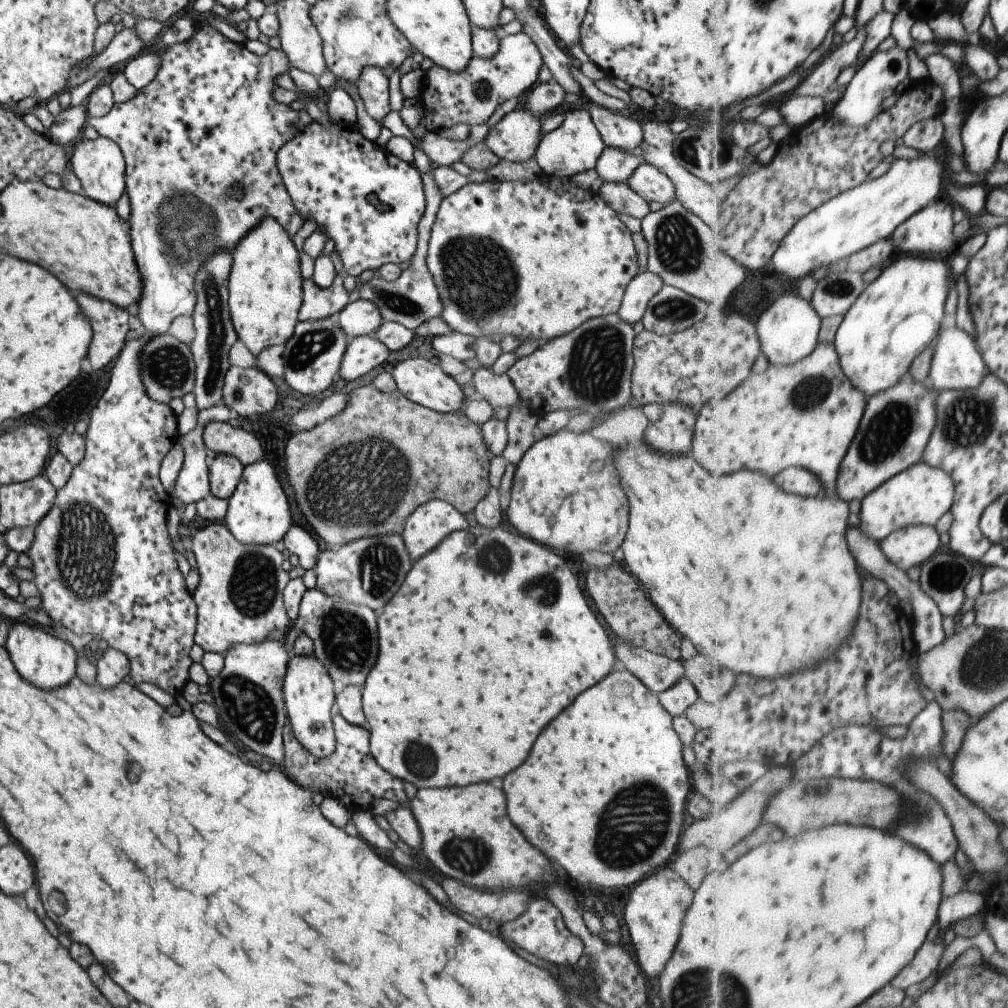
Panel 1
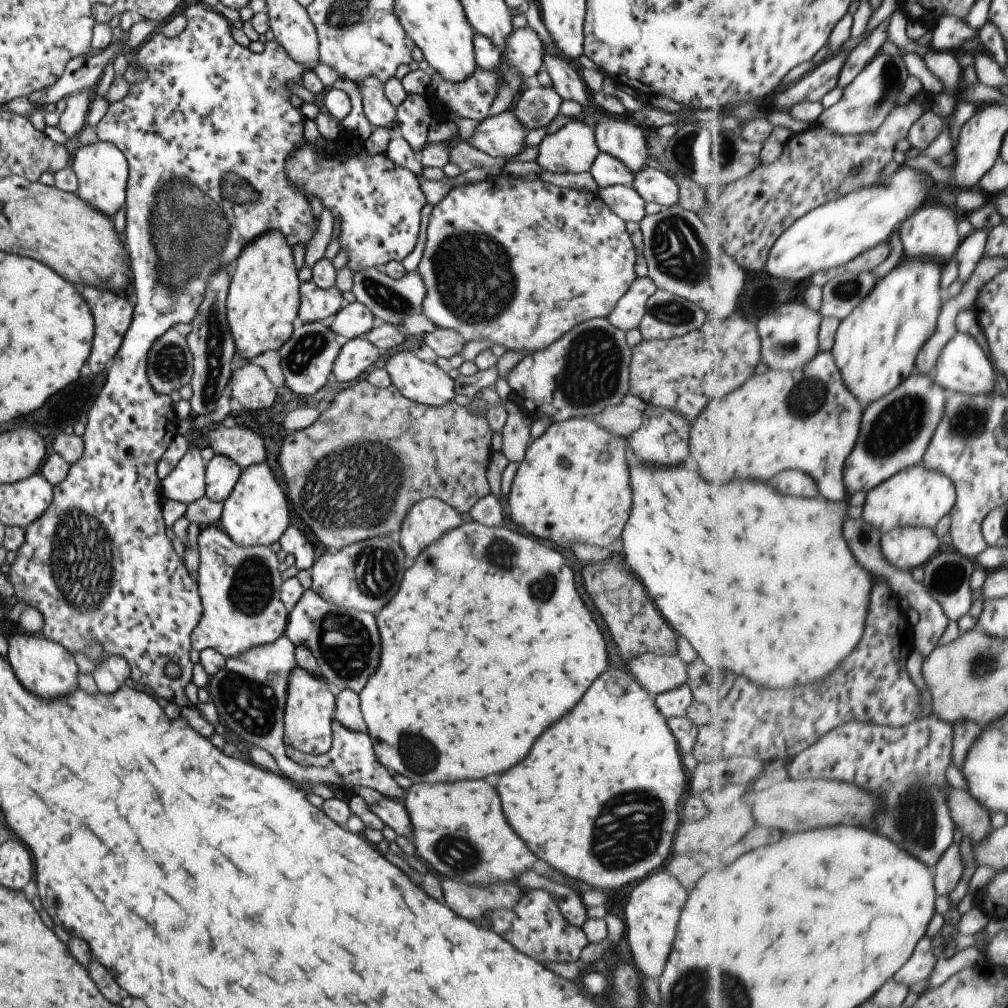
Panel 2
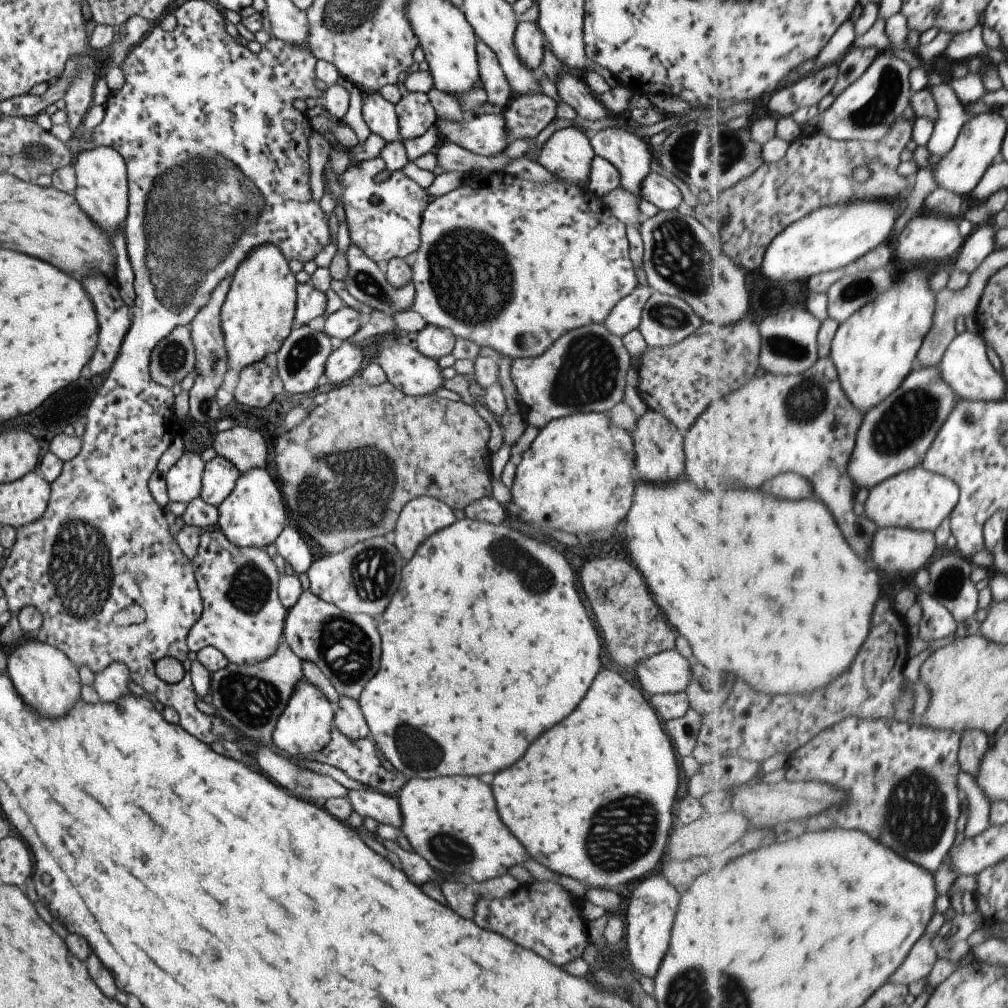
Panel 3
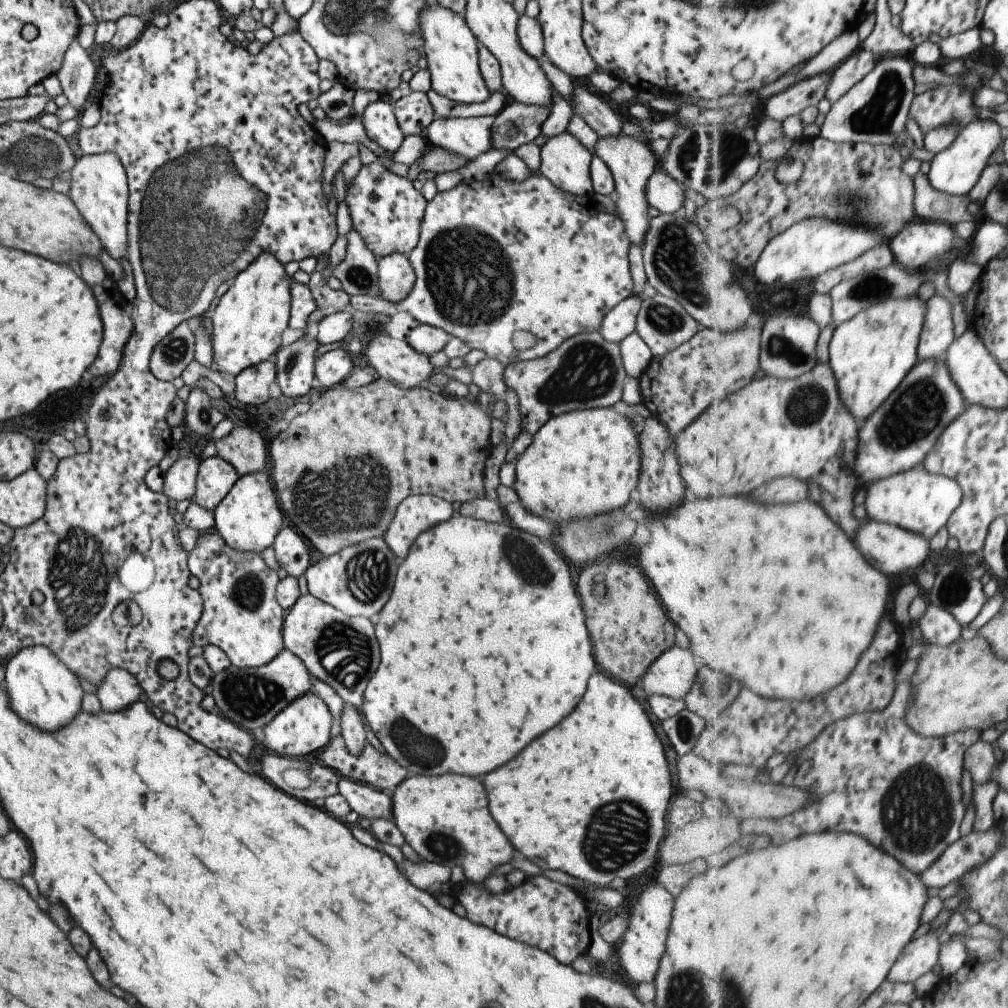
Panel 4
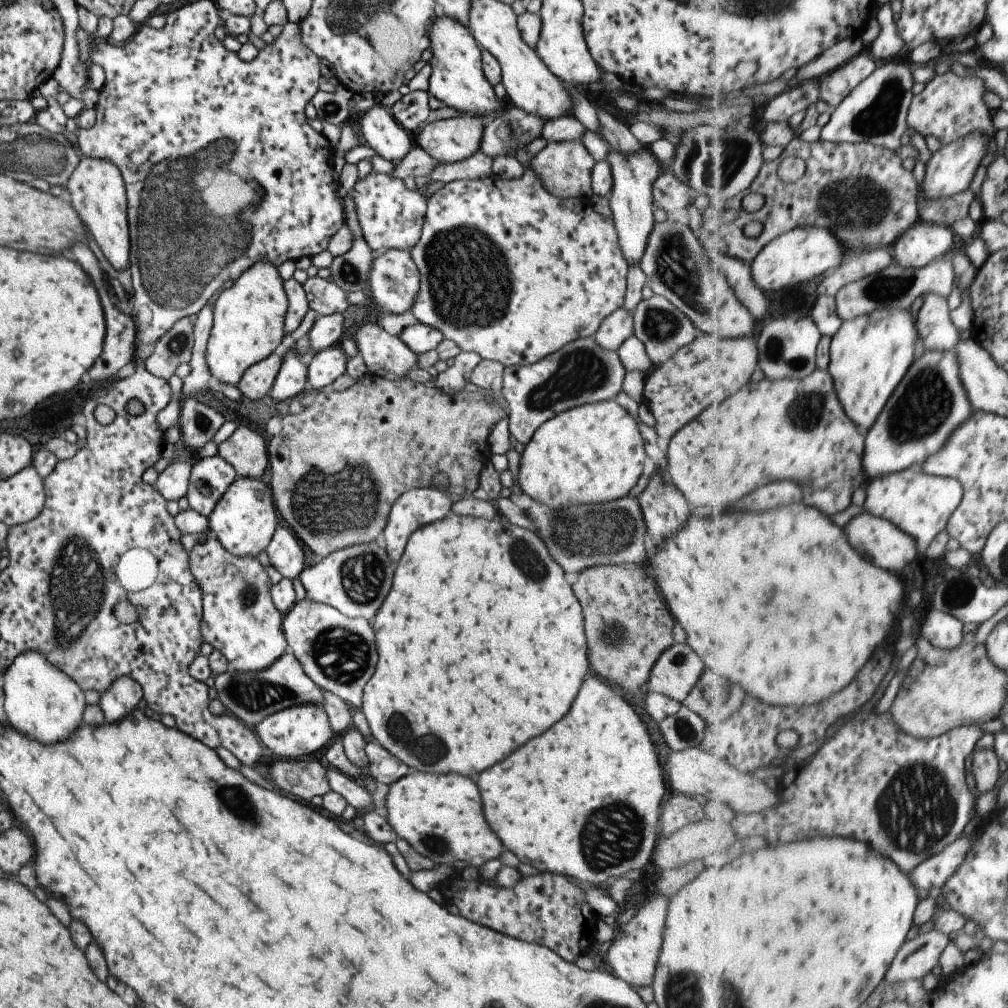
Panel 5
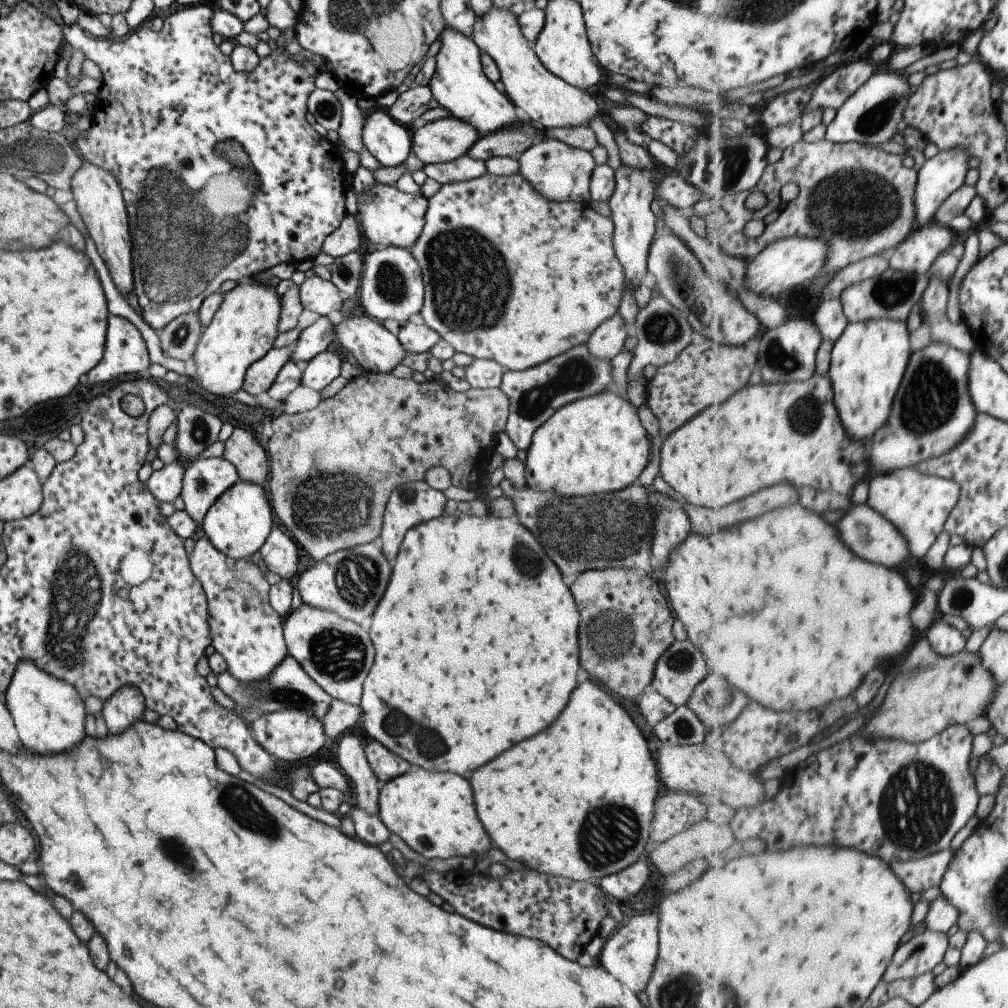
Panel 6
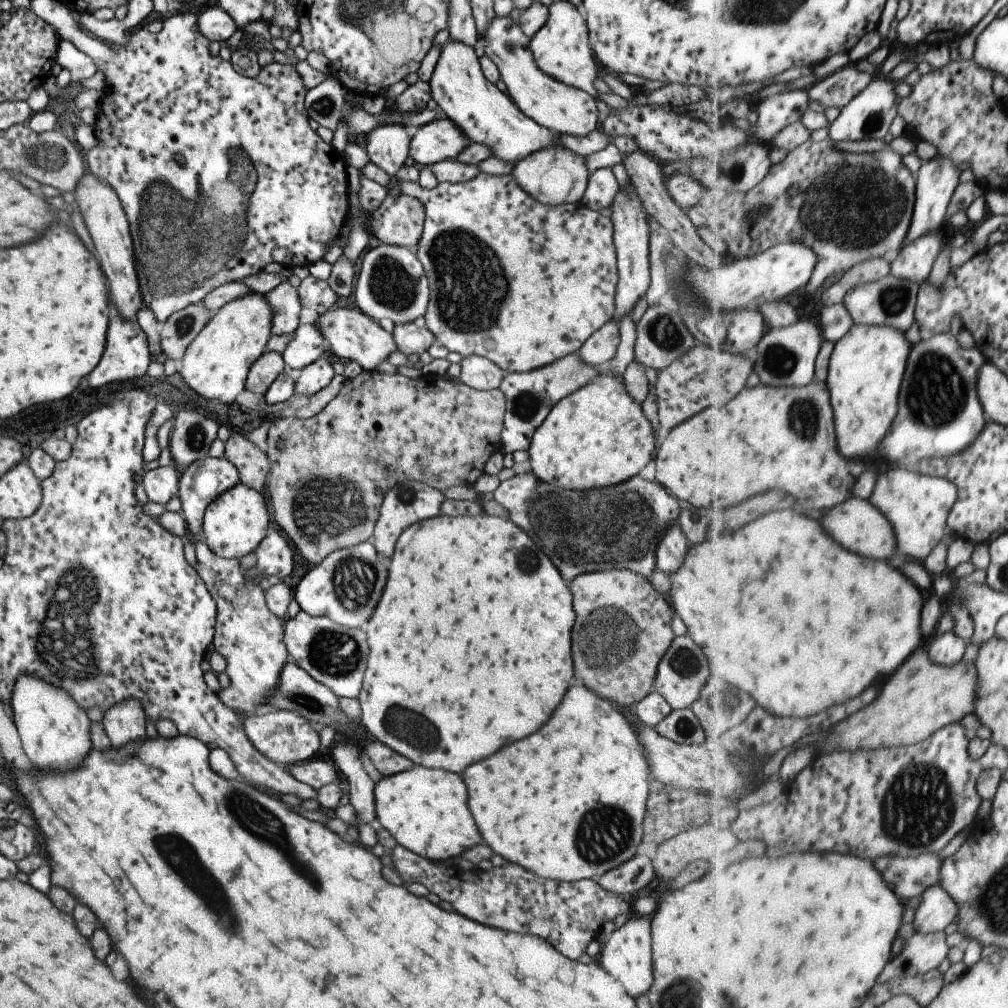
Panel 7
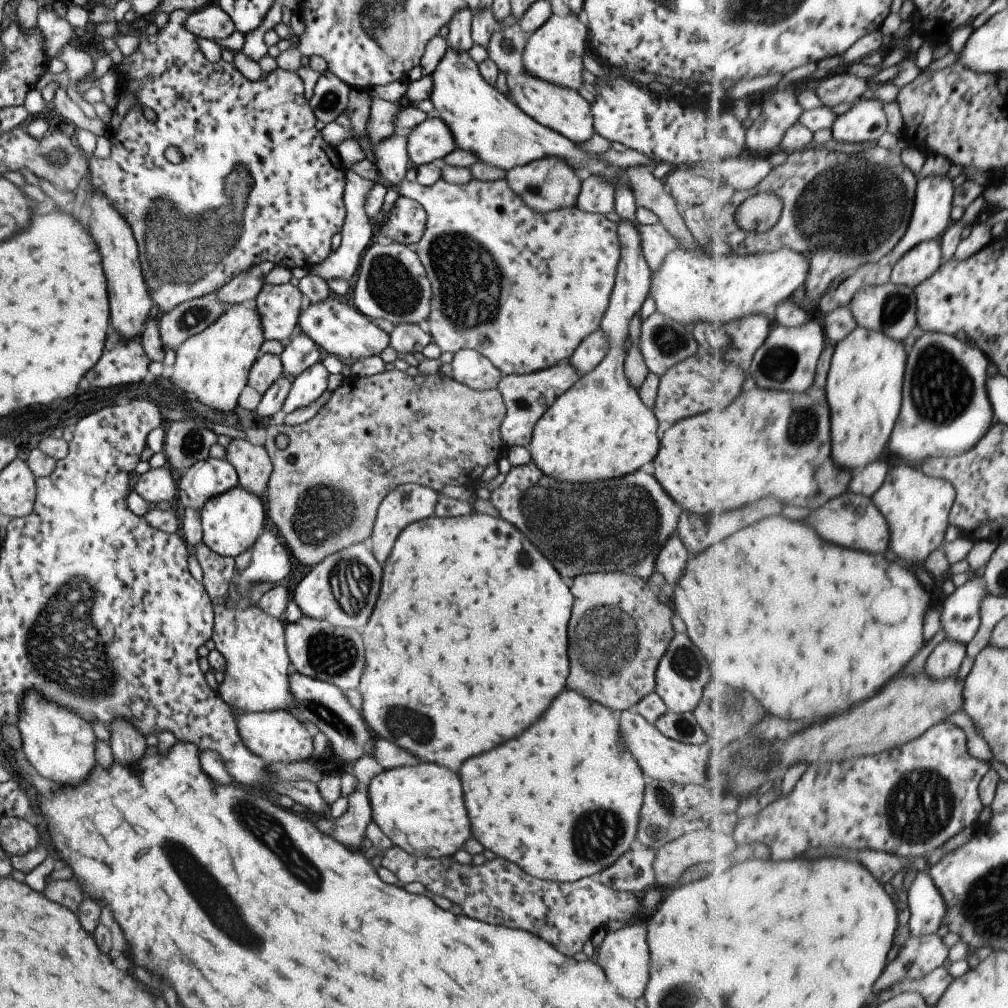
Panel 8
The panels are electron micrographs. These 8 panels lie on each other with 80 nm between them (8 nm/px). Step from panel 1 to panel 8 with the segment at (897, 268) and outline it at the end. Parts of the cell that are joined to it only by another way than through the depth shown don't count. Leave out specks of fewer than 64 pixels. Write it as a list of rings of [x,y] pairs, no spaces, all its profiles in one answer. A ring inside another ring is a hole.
[[[862,326],[836,344],[826,391],[832,412],[832,454],[839,466],[855,472],[883,456],[901,416],[908,357],[903,341]]]

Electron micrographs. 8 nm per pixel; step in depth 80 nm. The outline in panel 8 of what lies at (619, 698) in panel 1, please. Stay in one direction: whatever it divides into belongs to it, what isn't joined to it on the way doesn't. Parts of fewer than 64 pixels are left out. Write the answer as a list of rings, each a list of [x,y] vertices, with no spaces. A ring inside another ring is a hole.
[[[563,690],[555,696],[551,706],[545,710],[545,714],[531,724],[525,732],[521,732],[517,738],[481,754],[475,758],[469,758],[459,768],[459,780],[463,788],[463,804],[467,810],[468,821],[471,824],[470,836],[473,836],[484,848],[487,855],[501,857],[516,864],[524,873],[532,877],[546,881],[570,883],[583,877],[596,877],[604,868],[611,866],[622,854],[629,850],[629,844],[636,838],[636,828],[639,822],[640,808],[642,807],[642,794],[645,786],[645,776],[636,764],[632,754],[628,752],[628,746],[619,732],[617,713],[600,705],[598,702],[583,698],[575,690]]]

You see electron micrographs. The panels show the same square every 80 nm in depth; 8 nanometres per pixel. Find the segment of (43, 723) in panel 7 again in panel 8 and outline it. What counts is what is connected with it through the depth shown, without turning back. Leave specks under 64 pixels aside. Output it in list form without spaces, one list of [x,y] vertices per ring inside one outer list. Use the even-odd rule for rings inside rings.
[[[27,689],[18,700],[16,727],[20,734],[20,749],[30,765],[43,778],[59,786],[78,785],[86,781],[93,770],[95,760],[95,735],[91,725],[76,712],[41,697],[35,689]]]

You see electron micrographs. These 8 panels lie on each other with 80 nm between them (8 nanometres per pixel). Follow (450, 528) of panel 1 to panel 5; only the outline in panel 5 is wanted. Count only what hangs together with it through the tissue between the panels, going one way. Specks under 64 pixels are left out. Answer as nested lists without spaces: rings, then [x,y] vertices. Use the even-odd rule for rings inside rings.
[[[413,489],[400,494],[390,508],[386,526],[382,531],[383,536],[385,536],[385,550],[387,550],[389,558],[393,562],[397,562],[410,534],[423,525],[449,516],[451,505],[449,496],[437,489]]]

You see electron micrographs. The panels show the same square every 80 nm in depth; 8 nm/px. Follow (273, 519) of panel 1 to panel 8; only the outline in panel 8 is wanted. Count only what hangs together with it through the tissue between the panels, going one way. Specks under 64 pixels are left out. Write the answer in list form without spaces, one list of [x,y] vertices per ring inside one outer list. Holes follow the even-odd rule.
[[[239,485],[211,497],[202,504],[199,512],[202,541],[211,552],[224,557],[233,557],[249,550],[259,535],[265,530],[265,509],[261,499],[253,493],[243,490]]]

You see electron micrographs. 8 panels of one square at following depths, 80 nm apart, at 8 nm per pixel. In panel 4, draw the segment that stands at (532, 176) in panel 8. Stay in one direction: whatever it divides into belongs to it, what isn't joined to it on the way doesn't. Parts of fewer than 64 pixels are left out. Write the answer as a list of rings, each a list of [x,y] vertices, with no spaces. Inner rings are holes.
[[[568,131],[548,138],[540,147],[538,170],[554,187],[581,196],[591,194],[592,154]]]

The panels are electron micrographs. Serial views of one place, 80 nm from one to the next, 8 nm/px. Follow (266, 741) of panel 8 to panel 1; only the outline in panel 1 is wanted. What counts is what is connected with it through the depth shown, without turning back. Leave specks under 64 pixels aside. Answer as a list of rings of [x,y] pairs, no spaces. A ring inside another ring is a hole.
[[[312,653],[309,656],[292,656],[282,680],[282,698],[290,734],[316,758],[329,756],[335,747],[332,728],[334,693],[327,670]]]

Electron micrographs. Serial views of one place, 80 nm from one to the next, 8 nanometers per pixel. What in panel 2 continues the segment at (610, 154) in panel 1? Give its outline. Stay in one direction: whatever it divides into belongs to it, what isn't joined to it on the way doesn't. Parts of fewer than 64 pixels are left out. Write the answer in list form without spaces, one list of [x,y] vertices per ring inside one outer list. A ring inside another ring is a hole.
[[[599,152],[595,156],[589,174],[597,186],[597,193],[601,188],[607,188],[607,186],[631,186],[634,178],[631,170],[627,170],[627,166],[623,166],[623,162],[619,162],[617,158],[609,154],[603,154],[603,152]]]

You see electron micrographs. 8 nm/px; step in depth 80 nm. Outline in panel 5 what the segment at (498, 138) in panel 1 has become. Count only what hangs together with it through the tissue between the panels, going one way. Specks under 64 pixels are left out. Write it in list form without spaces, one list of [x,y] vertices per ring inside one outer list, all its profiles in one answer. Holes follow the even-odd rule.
[[[461,114],[450,119],[425,122],[412,139],[439,164],[462,161],[480,148],[485,120]]]

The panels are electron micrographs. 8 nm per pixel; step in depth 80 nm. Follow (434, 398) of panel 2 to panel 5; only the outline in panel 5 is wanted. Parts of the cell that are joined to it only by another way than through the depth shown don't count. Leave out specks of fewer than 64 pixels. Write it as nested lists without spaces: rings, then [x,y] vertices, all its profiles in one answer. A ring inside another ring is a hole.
[[[362,322],[359,330],[355,333],[355,338],[352,339],[357,347],[361,358],[367,369],[367,374],[378,375],[384,379],[397,381],[405,378],[405,374],[413,368],[418,368],[418,355],[410,348],[407,348],[401,339],[397,336],[387,334],[385,330],[375,323]]]

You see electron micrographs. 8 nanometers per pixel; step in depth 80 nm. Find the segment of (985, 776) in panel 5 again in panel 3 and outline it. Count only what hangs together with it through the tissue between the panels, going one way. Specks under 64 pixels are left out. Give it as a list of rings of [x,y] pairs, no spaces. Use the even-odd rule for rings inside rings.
[[[967,730],[963,734],[963,744],[959,750],[961,771],[977,778],[983,758],[989,754],[989,736],[983,730]]]

